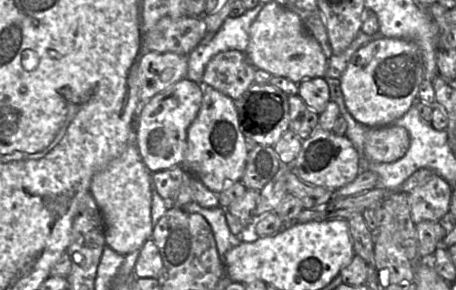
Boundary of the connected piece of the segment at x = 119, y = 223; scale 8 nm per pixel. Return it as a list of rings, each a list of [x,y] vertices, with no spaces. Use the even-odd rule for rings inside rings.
[[[136,143],[128,144],[124,152],[105,168],[94,174],[90,193],[104,220],[105,244],[123,256],[140,250],[152,235],[151,203],[152,173],[139,154]]]

